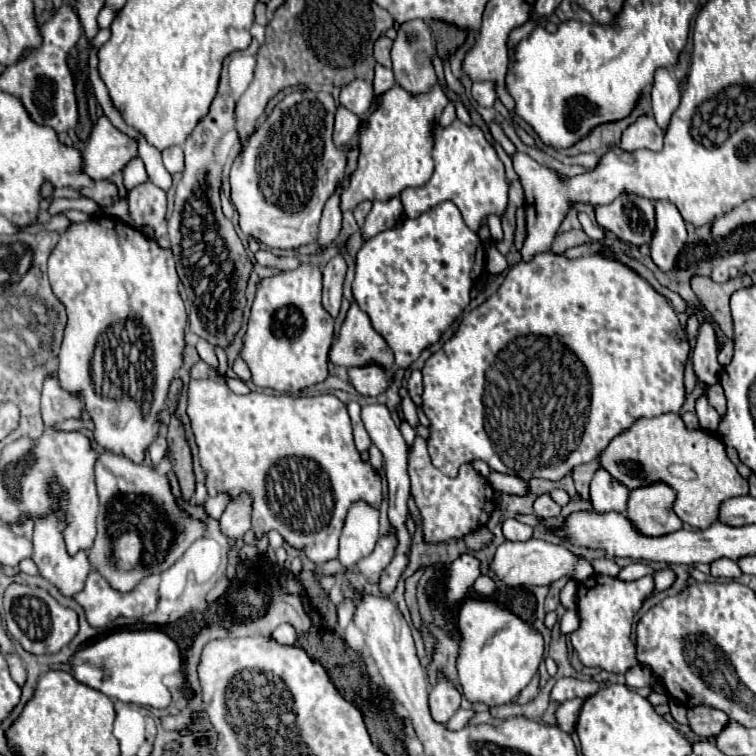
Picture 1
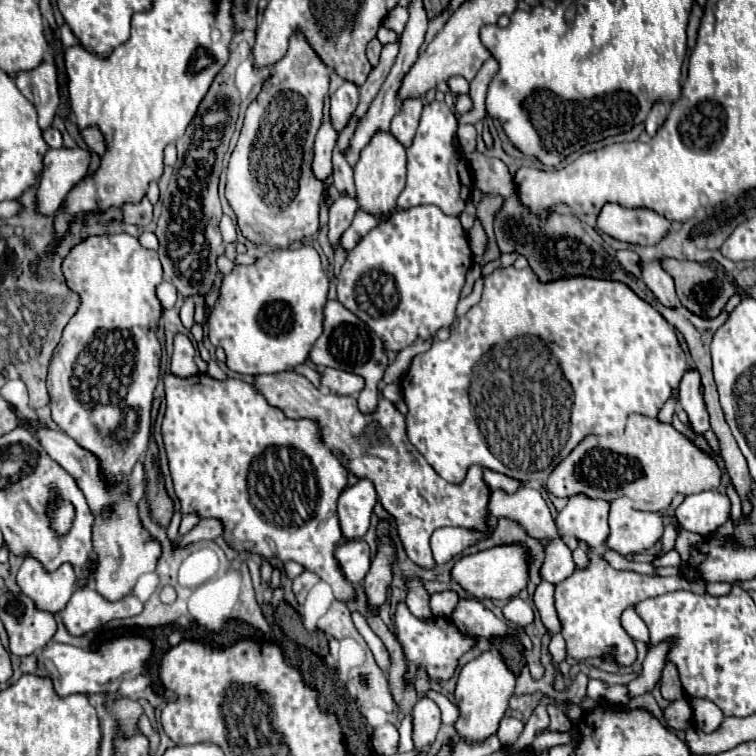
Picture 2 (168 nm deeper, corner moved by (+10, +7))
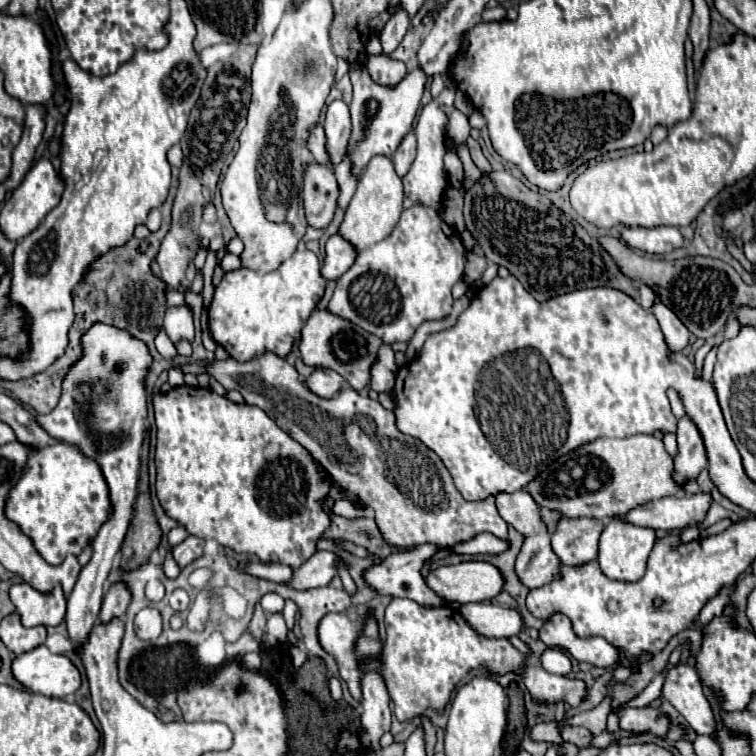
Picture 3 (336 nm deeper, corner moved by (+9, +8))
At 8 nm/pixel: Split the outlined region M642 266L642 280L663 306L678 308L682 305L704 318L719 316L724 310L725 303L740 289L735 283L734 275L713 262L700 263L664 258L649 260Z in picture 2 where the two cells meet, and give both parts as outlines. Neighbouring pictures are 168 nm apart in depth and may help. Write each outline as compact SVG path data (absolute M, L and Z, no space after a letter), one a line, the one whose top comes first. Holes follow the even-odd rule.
M669 258L660 261L663 268L671 274L674 280L676 294L681 305L698 316L716 318L724 310L725 303L728 302L729 298L740 289L735 283L734 275L713 262L700 263Z
M649 260L642 265L642 280L645 281L649 290L655 294L655 297L663 306L670 308L678 308L681 301L676 294L674 280L671 274L661 265L660 260Z

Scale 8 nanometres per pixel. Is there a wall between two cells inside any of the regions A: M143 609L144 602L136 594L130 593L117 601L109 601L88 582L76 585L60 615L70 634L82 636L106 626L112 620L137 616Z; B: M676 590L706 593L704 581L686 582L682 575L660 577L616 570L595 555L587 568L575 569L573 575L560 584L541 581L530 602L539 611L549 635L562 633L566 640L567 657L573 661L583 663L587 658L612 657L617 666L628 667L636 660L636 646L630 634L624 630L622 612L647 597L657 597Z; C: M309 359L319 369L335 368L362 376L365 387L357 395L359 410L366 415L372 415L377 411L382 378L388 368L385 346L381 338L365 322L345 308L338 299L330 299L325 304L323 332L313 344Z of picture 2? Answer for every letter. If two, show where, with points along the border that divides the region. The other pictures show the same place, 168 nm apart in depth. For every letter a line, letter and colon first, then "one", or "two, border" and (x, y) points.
A: one
B: two, border (555, 585), (553, 595), (554, 608), (560, 621), (561, 631)
C: one

